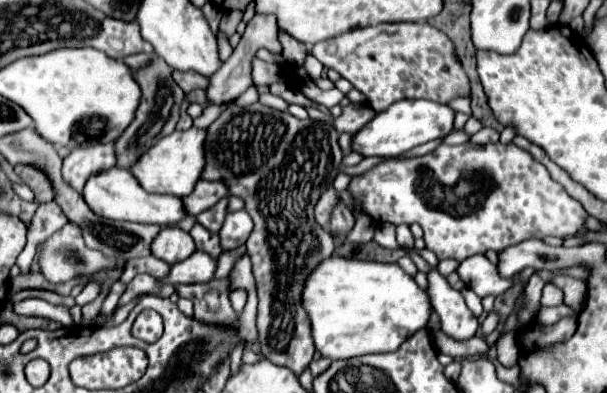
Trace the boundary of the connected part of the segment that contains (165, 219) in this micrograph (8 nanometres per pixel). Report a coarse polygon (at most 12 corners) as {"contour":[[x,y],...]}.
{"contour":[[131,171],[93,175],[85,203],[105,219],[177,225],[183,201],[151,195]]}

